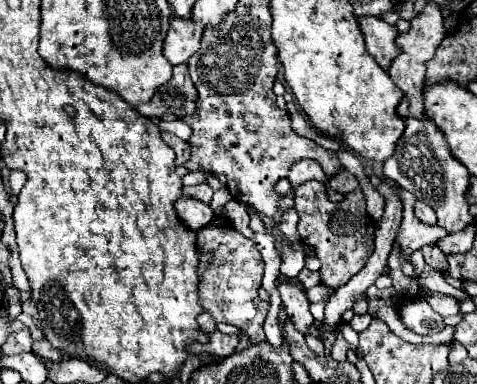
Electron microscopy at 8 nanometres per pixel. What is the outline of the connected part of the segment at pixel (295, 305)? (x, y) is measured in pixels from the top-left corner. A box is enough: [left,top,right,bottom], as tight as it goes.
[277,278,313,334]

